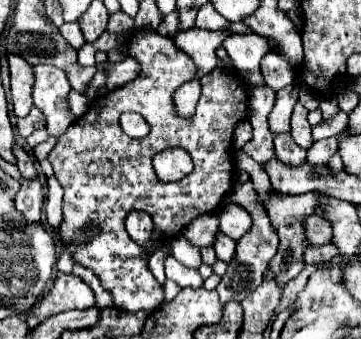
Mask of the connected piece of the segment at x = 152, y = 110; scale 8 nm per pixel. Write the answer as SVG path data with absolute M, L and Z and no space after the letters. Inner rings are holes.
M135 30L129 38L127 54L141 64L139 76L91 102L89 110L59 136L49 154L49 162L65 190L63 224L59 228L63 246L75 264L95 272L103 288L111 292L115 308L137 312L159 308L159 302L165 300L165 292L149 272L147 262L151 252L143 252L143 248L127 236L125 216L131 210L145 210L155 220L155 236L173 238L193 218L215 212L235 186L235 154L231 140L235 126L249 116L249 92L235 74L225 72L223 64L219 64L203 78L203 92L195 116L177 120L171 98L183 82L197 74L191 56L179 52L169 36ZM123 112L139 112L149 122L151 132L145 138L127 140L119 126ZM171 146L189 150L195 168L189 176L183 176L179 182L169 182L163 188L151 158Z

